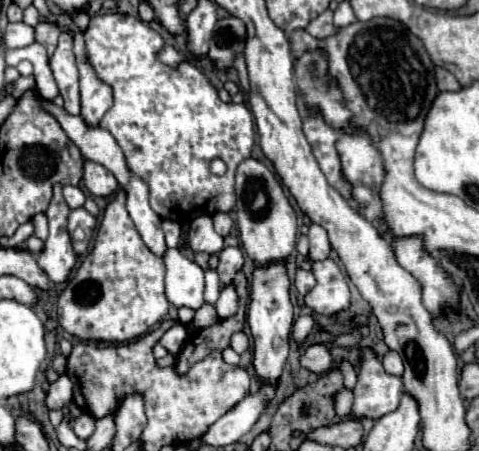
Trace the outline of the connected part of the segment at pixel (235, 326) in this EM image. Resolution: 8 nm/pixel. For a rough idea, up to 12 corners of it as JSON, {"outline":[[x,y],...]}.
{"outline":[[236,274],[238,312],[194,332],[176,360],[180,374],[212,350],[230,346],[230,336],[246,322],[248,282]]}

